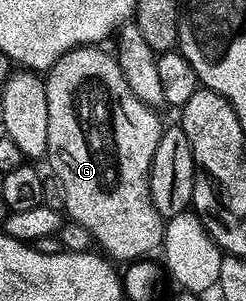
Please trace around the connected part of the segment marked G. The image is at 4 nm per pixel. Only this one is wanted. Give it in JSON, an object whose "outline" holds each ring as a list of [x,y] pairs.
{"outline":[[[80,45],[74,47],[71,51],[67,51],[57,60],[50,71],[46,72],[45,84],[47,90],[48,101],[48,149],[45,156],[46,162],[51,162],[50,170],[61,181],[61,185],[65,185],[65,205],[67,206],[66,214],[72,220],[89,229],[94,242],[102,250],[106,252],[112,260],[125,259],[124,261],[142,260],[144,257],[150,256],[150,251],[160,246],[163,241],[163,230],[165,220],[159,215],[151,203],[151,190],[149,189],[149,177],[151,176],[151,162],[153,161],[153,153],[157,153],[157,141],[161,134],[161,126],[159,127],[159,119],[154,110],[148,107],[146,103],[141,102],[133,93],[133,89],[129,89],[129,85],[125,81],[125,77],[119,68],[119,61],[115,58],[110,50],[102,51],[104,48],[99,45]]]}

